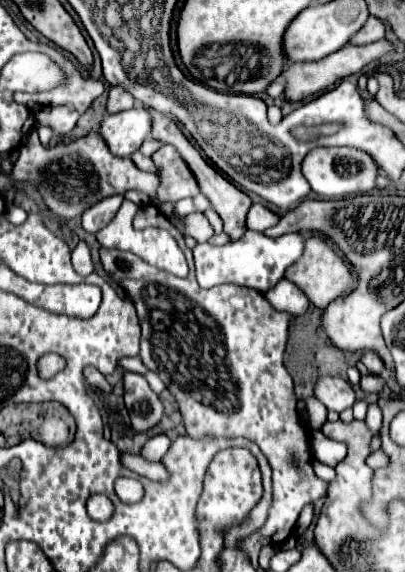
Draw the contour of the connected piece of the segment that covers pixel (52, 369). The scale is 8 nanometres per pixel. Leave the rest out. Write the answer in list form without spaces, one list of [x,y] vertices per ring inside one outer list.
[[[45,354],[41,360],[39,360],[39,374],[43,378],[51,378],[55,376],[55,372],[59,372],[61,368],[65,366],[65,360],[59,358],[57,354]]]

